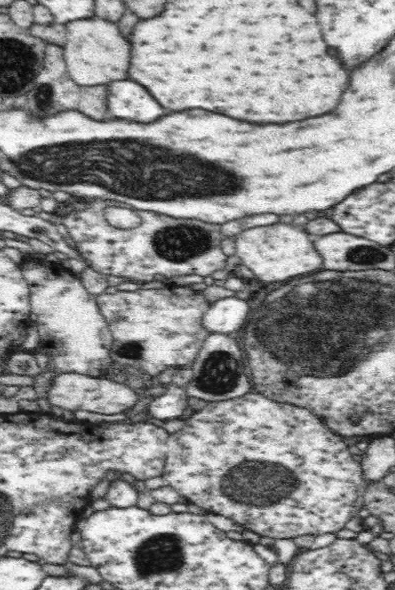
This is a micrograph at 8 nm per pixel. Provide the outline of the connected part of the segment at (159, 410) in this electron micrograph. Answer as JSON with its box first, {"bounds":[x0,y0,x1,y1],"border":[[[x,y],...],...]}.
{"bounds":[145,383,188,421],"border":[[[171,383],[165,393],[157,396],[146,407],[145,413],[149,417],[165,421],[181,418],[185,407],[188,407],[188,395],[181,386]]]}

